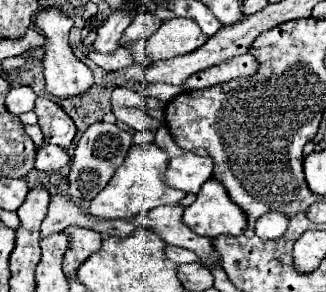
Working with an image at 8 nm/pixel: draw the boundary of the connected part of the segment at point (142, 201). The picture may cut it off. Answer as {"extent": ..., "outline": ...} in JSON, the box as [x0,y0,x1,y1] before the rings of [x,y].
{"extent":[90,144,186,220],"outline":[[[146,144],[146,146],[132,146],[130,152],[124,158],[124,164],[116,170],[108,186],[92,200],[90,204],[90,214],[94,218],[102,220],[114,220],[114,218],[134,218],[138,214],[144,214],[156,206],[166,206],[166,204],[176,204],[180,202],[186,192],[170,188],[164,182],[164,172],[168,168],[168,154],[158,148],[156,144]]]}

